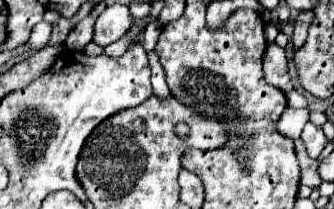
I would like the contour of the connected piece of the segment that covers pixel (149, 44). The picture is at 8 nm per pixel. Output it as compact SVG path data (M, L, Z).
M154 21L147 25L147 27L144 30L144 41L143 41L143 47L147 54L149 54L152 50L154 50L158 37L161 33L163 25L158 21Z

